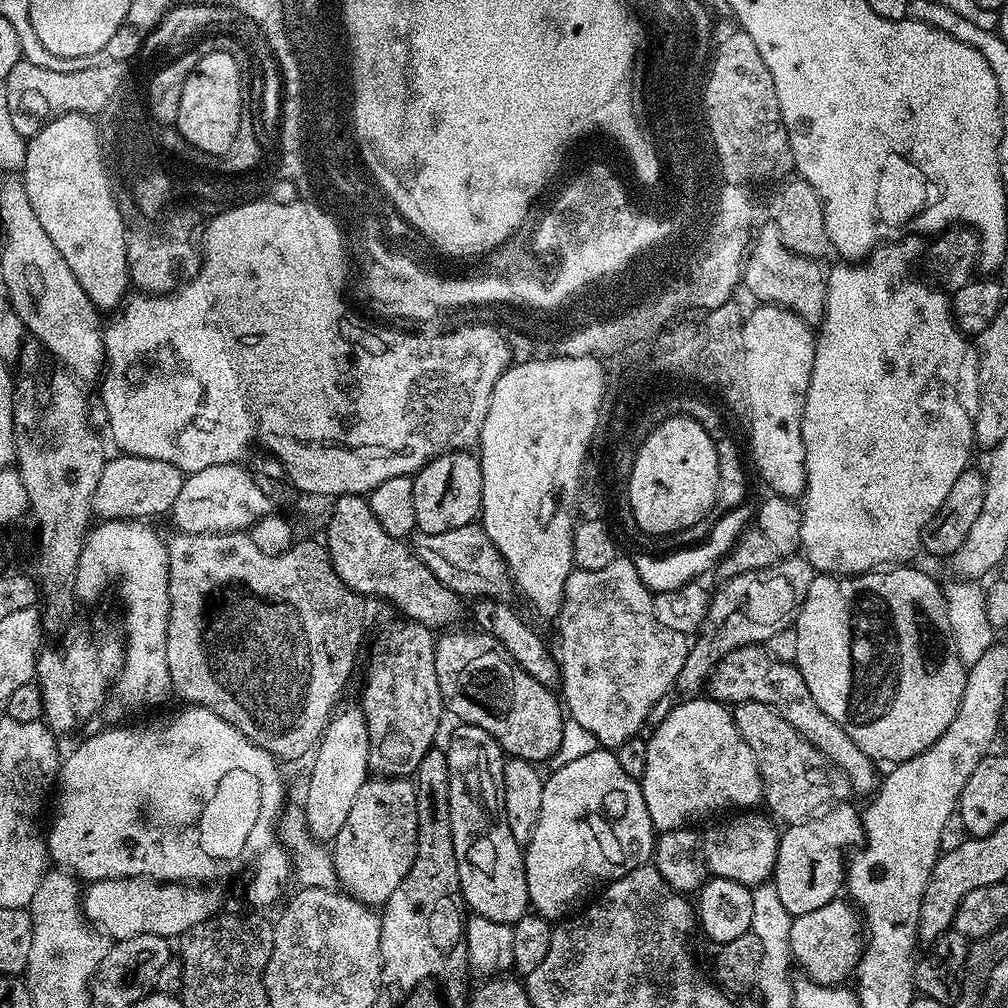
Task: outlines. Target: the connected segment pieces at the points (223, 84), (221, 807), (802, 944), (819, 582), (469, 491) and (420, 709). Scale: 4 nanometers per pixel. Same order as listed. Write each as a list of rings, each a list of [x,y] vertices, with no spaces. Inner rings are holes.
[[[224,50],[218,52],[205,51],[200,57],[198,66],[188,73],[186,86],[182,86],[182,102],[178,102],[177,132],[190,144],[209,157],[231,151],[239,130],[242,116],[242,91],[238,83],[236,65]]]
[[[184,706],[181,712],[176,712],[173,716],[168,716],[164,721],[156,720],[153,724],[140,724],[137,728],[118,728],[122,726],[108,726],[105,732],[96,732],[89,740],[84,740],[72,753],[63,757],[60,770],[58,773],[58,789],[60,788],[60,813],[56,816],[56,821],[52,824],[52,829],[47,829],[46,843],[48,845],[48,854],[53,865],[59,866],[61,869],[67,870],[75,874],[81,881],[91,882],[93,880],[134,880],[137,878],[147,878],[157,882],[212,882],[208,880],[218,880],[226,875],[236,863],[244,856],[244,851],[248,848],[248,839],[256,832],[256,827],[260,824],[260,815],[263,812],[269,812],[270,815],[281,815],[282,809],[286,804],[286,780],[280,777],[281,765],[276,757],[271,756],[266,750],[262,750],[262,746],[258,746],[254,742],[250,742],[241,734],[234,726],[230,726],[230,722],[226,722],[222,718],[218,718],[218,714],[214,714],[205,708],[197,708],[195,706]]]
[[[837,898],[818,906],[818,910],[810,910],[810,914],[792,917],[789,950],[795,967],[800,967],[807,979],[840,986],[855,973],[865,939],[861,913],[847,899]]]
[[[888,566],[883,570],[873,570],[861,572],[859,576],[829,576],[827,574],[816,574],[810,584],[808,597],[801,606],[794,627],[798,634],[798,650],[796,651],[795,665],[800,669],[802,678],[806,678],[806,686],[810,686],[810,694],[814,694],[814,702],[822,706],[826,718],[834,718],[850,738],[854,738],[854,746],[858,750],[866,753],[871,760],[883,762],[889,760],[889,765],[895,766],[901,760],[909,760],[922,750],[929,748],[954,722],[958,714],[958,706],[962,702],[962,690],[966,686],[966,664],[956,653],[956,643],[950,630],[948,621],[948,611],[944,601],[944,590],[941,581],[936,581],[934,577],[927,576],[924,572],[919,572],[912,566]]]
[[[471,451],[444,452],[428,461],[412,476],[416,527],[426,534],[446,534],[458,526],[473,523],[481,515],[482,470]]]
[[[401,621],[386,629],[378,642],[380,648],[370,662],[360,705],[366,718],[367,734],[370,739],[369,767],[379,775],[406,778],[415,773],[422,758],[435,745],[434,738],[442,714],[444,715],[444,707],[434,663],[436,638],[433,631],[416,621]]]

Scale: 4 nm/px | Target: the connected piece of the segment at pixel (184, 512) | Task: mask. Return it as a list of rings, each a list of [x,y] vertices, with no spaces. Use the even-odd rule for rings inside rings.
[[[240,464],[206,466],[206,470],[185,475],[184,485],[174,502],[170,519],[180,532],[242,532],[251,529],[262,516],[273,511],[274,505],[257,484],[257,477]]]

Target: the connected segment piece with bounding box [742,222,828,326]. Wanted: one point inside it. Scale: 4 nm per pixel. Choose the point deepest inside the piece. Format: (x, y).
(773, 274)

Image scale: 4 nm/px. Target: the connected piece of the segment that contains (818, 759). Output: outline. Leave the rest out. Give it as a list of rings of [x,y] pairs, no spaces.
[[[751,700],[735,705],[731,713],[746,746],[754,750],[764,787],[763,803],[768,804],[767,811],[777,821],[784,820],[785,825],[800,824],[837,798],[849,795],[850,785],[844,774],[770,706]]]

